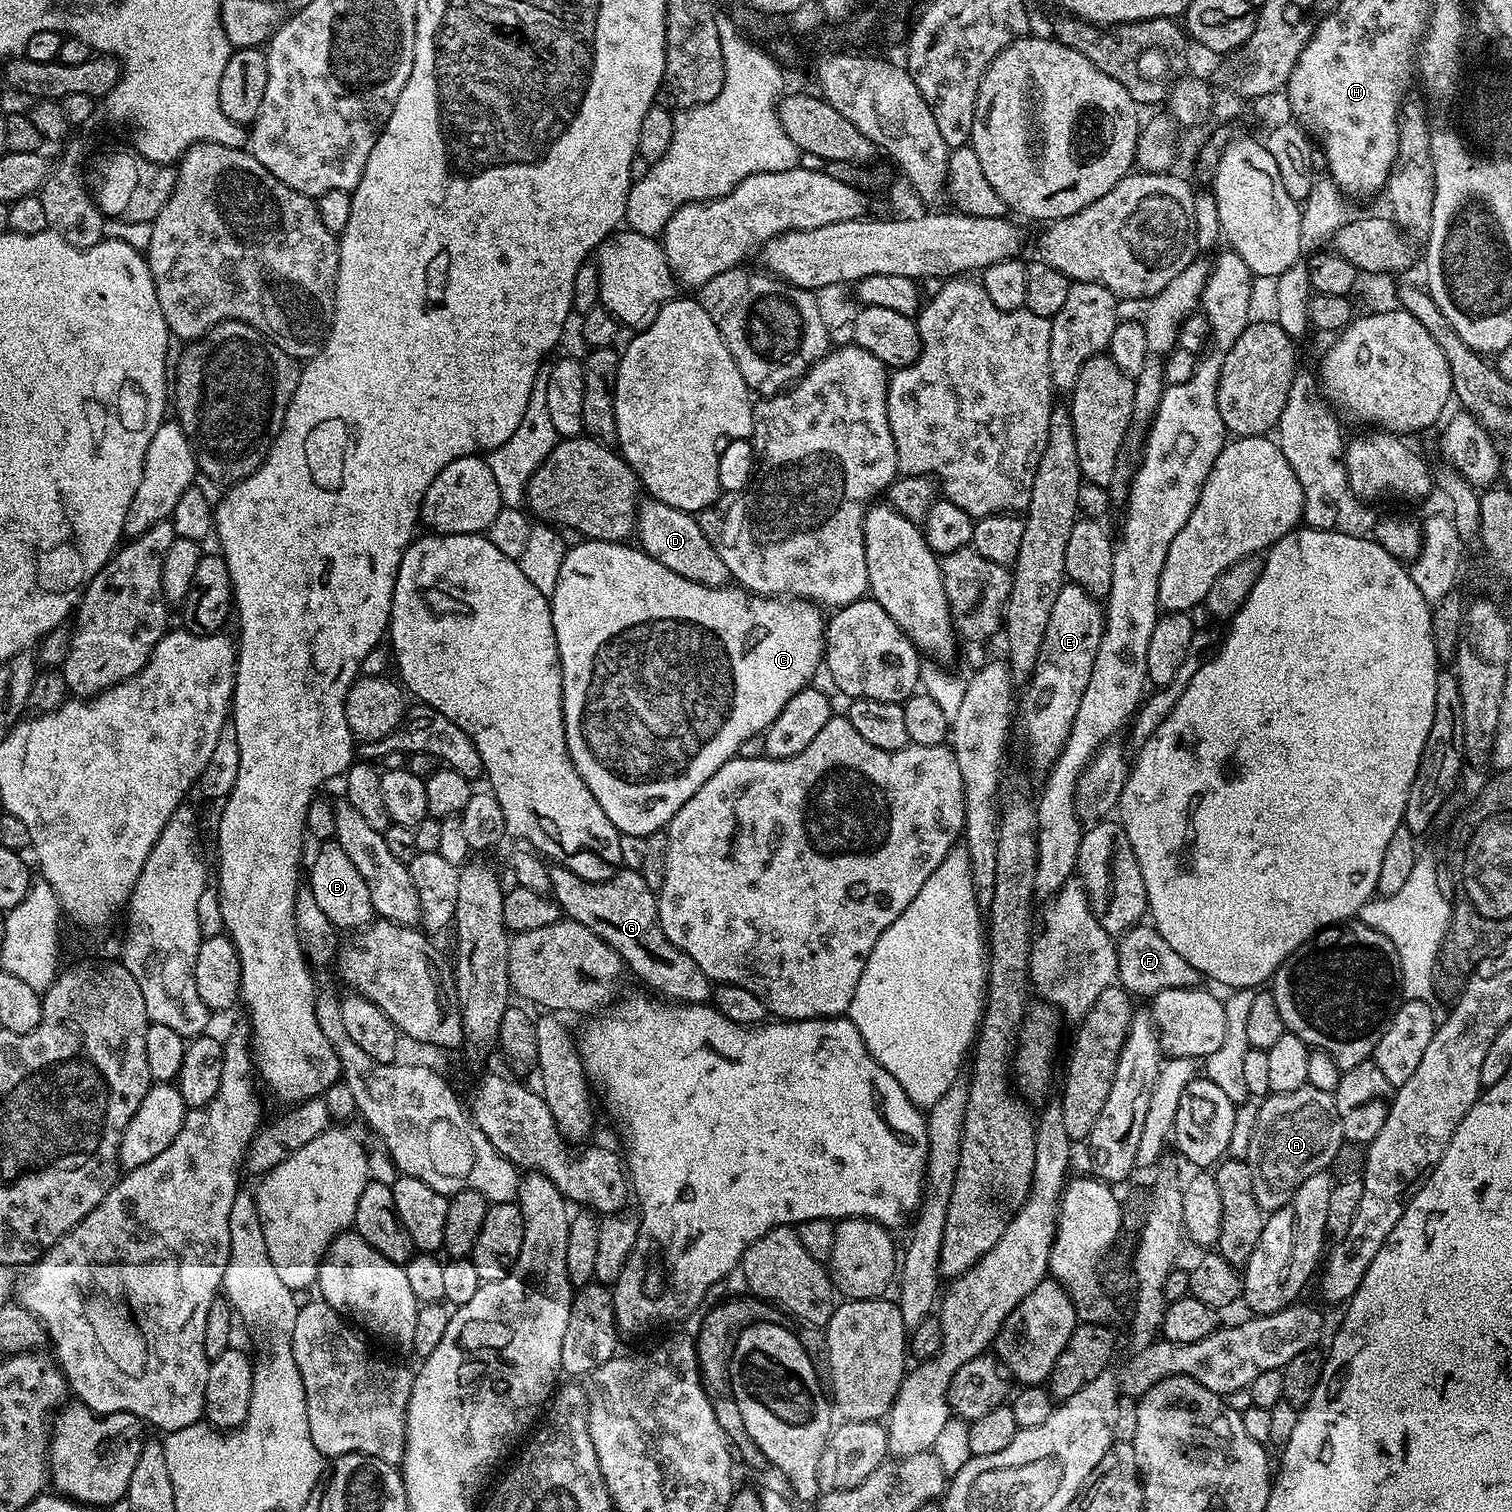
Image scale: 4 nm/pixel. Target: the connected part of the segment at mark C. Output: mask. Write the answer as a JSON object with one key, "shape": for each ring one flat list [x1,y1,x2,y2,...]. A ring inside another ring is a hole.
{"shape":[[581,539,579,544,571,545,565,551,564,561,562,562,562,570,558,570,558,586,554,586,554,594,550,598,552,605,552,621,554,622,554,634,556,635,556,645,558,646,558,654,560,655,560,673,562,674,562,690,564,691,564,729,566,730,566,746,568,747,568,757,574,762,574,766,578,770,578,774,582,774,582,782,586,782,586,786,590,786,590,794,594,794,594,798,598,798,598,806,602,806,602,810,606,814,606,818,610,818,612,825,617,828,625,837,640,836,639,838,647,838,651,832,659,832,674,818,676,811,698,791,708,779,713,776,726,761,733,759,739,753,742,742,746,742,746,738,758,736,767,732,768,727,772,725,774,720,778,718,778,714,782,714,782,710,788,702,796,694,804,688,809,687,812,675,816,672,816,667,821,667,822,661,826,656,826,616,817,605,811,600,794,600,791,598,769,598,767,596,757,596,749,594,745,589,739,586,725,586,722,588,711,588,705,584,698,582,690,582,686,578,682,578,682,574,674,574,674,570,670,570,666,566,662,566,662,562,658,562,654,558,650,558,644,553,643,548,633,546,628,542,617,542,615,540,589,540]]}

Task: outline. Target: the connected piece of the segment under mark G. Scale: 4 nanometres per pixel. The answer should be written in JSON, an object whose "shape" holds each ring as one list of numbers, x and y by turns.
{"shape":[[549,867,552,883,550,895,567,919,582,922,586,930,594,930,602,942,609,944,621,960,640,980,645,980,653,993,669,1002,681,1004,709,1003,714,987,707,974,674,942,666,938,660,925,660,906,657,893,646,886,639,870,617,871,608,880,584,880,568,868]]}

